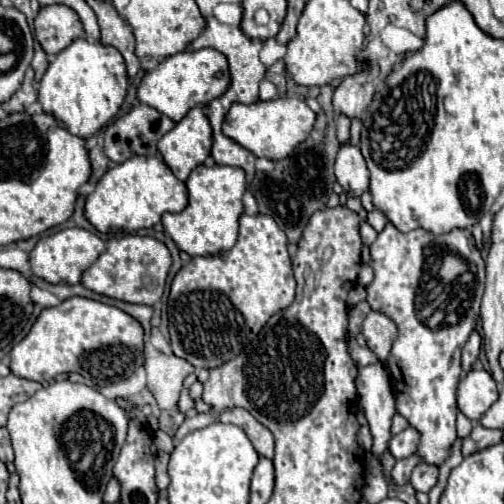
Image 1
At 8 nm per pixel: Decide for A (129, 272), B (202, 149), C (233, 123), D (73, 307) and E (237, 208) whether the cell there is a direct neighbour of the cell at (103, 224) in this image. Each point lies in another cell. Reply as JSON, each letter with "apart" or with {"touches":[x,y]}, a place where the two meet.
{"A":{"touches":[127,233]},"B":{"touches":[170,170]},"C":"apart","D":"apart","E":{"touches":[180,210]}}

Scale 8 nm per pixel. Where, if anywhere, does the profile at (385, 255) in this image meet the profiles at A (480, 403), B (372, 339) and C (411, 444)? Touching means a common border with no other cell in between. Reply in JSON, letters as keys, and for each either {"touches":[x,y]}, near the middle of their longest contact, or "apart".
{"A":{"touches":[456,392]},"B":{"touches":[396,329]},"C":{"touches":[418,433]}}

